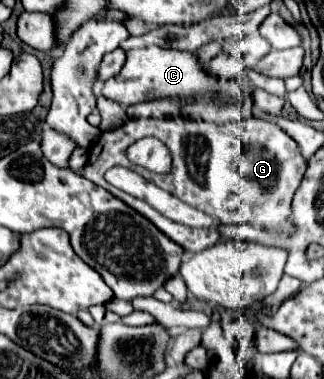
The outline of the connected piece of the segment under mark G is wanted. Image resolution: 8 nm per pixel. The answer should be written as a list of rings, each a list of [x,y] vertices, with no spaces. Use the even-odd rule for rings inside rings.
[[[180,115],[172,119],[130,119],[112,131],[104,131],[90,149],[88,163],[84,167],[84,177],[108,189],[114,197],[124,201],[128,207],[132,207],[134,211],[140,211],[140,215],[146,215],[146,219],[150,219],[152,225],[156,225],[168,239],[180,245],[186,253],[200,253],[212,247],[218,241],[218,231],[192,229],[182,223],[174,223],[162,213],[158,213],[154,207],[150,207],[146,201],[140,201],[112,187],[104,179],[104,173],[118,165],[140,173],[142,177],[146,177],[160,189],[172,193],[186,205],[204,211],[212,219],[220,221],[222,225],[248,223],[258,229],[280,231],[280,233],[292,231],[292,197],[296,189],[300,187],[300,179],[306,171],[306,161],[302,159],[298,145],[282,129],[268,125],[260,119],[240,119],[240,121],[216,125],[216,123],[204,123],[204,121],[196,121],[196,119],[188,119]],[[202,133],[228,133],[226,141],[222,141],[222,147],[214,147],[214,153],[208,155],[208,159],[202,157]],[[148,135],[160,139],[170,149],[172,169],[166,175],[152,173],[126,159],[128,145]],[[224,145],[226,145],[226,155],[224,155]],[[228,193],[238,193],[242,199],[242,205],[236,211],[224,209],[224,199]]]

